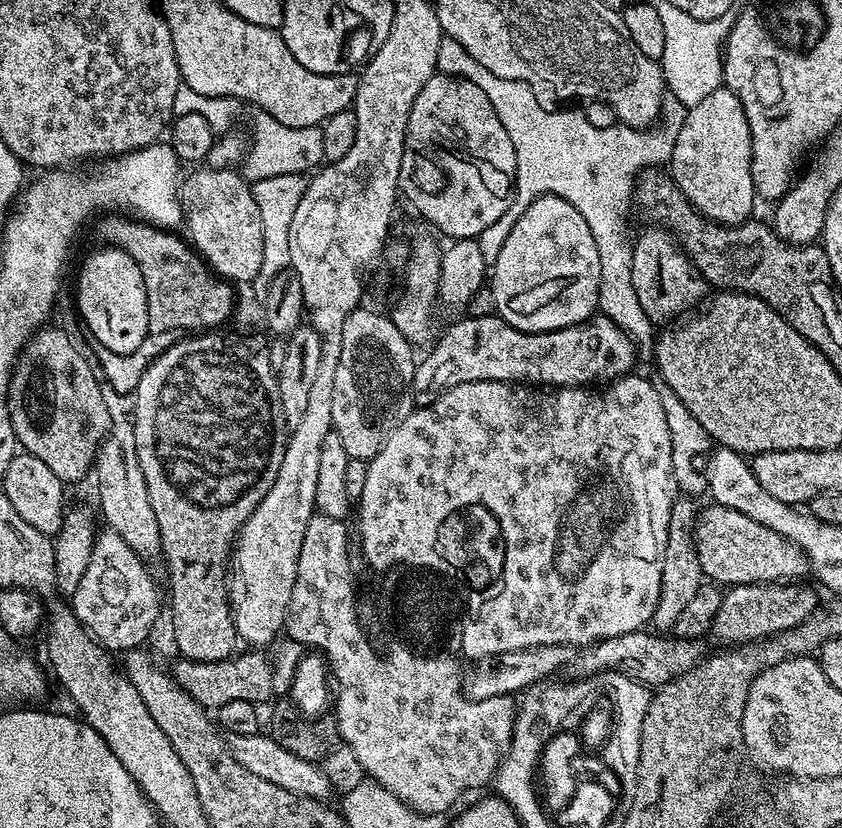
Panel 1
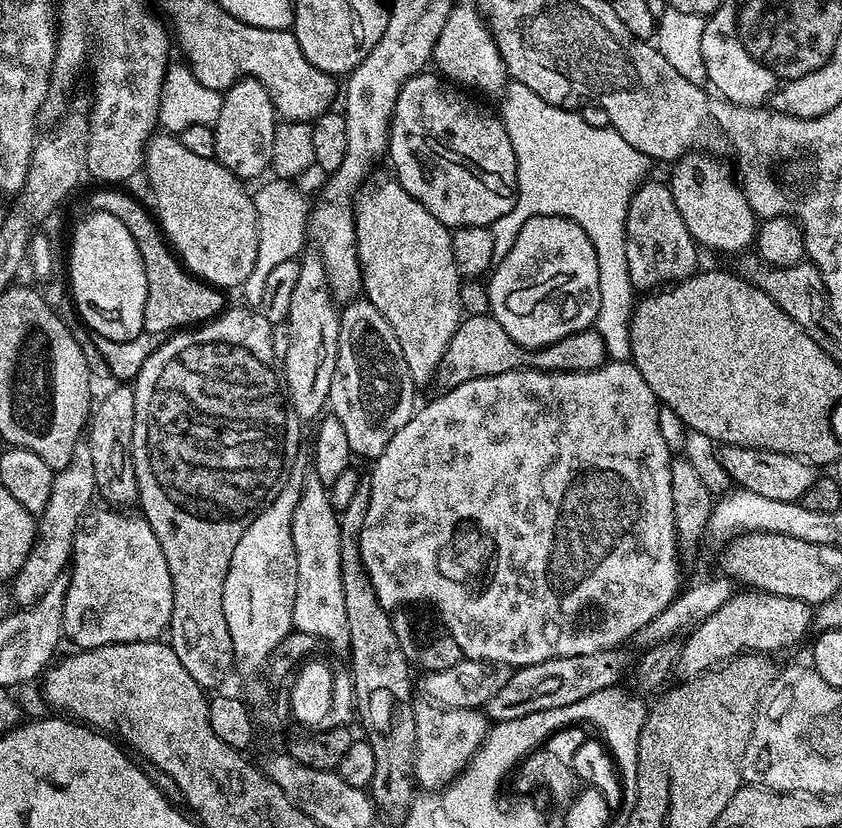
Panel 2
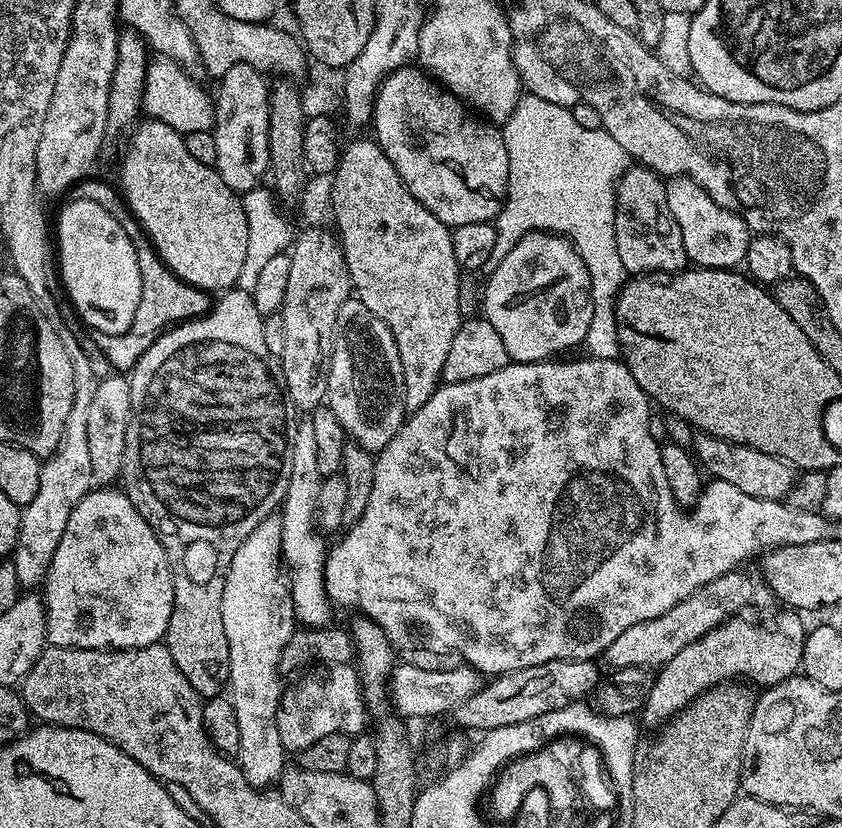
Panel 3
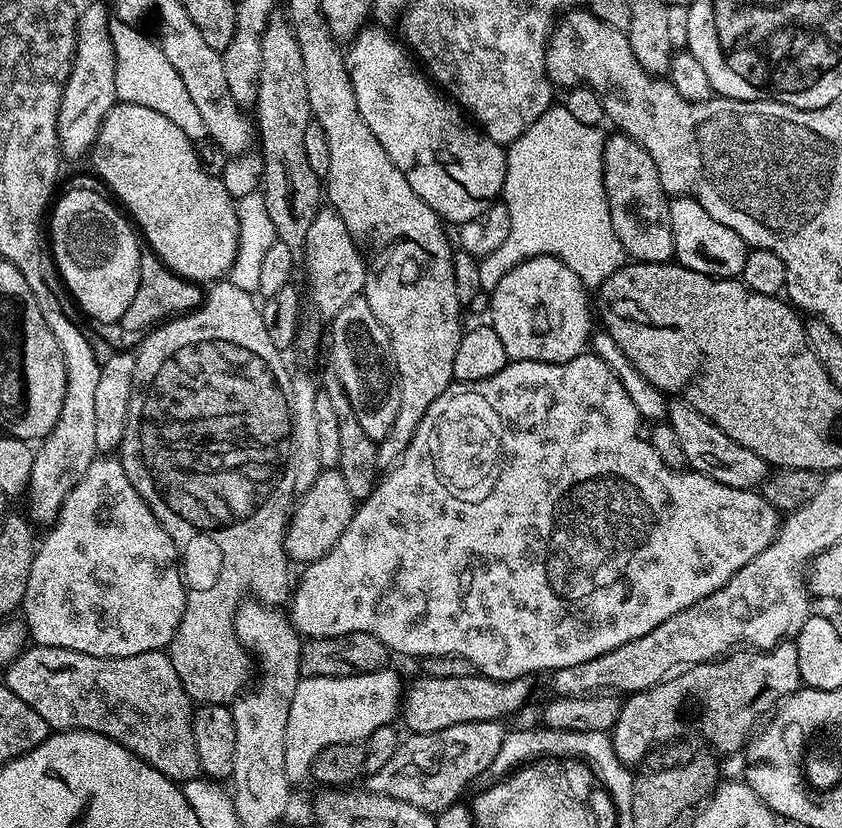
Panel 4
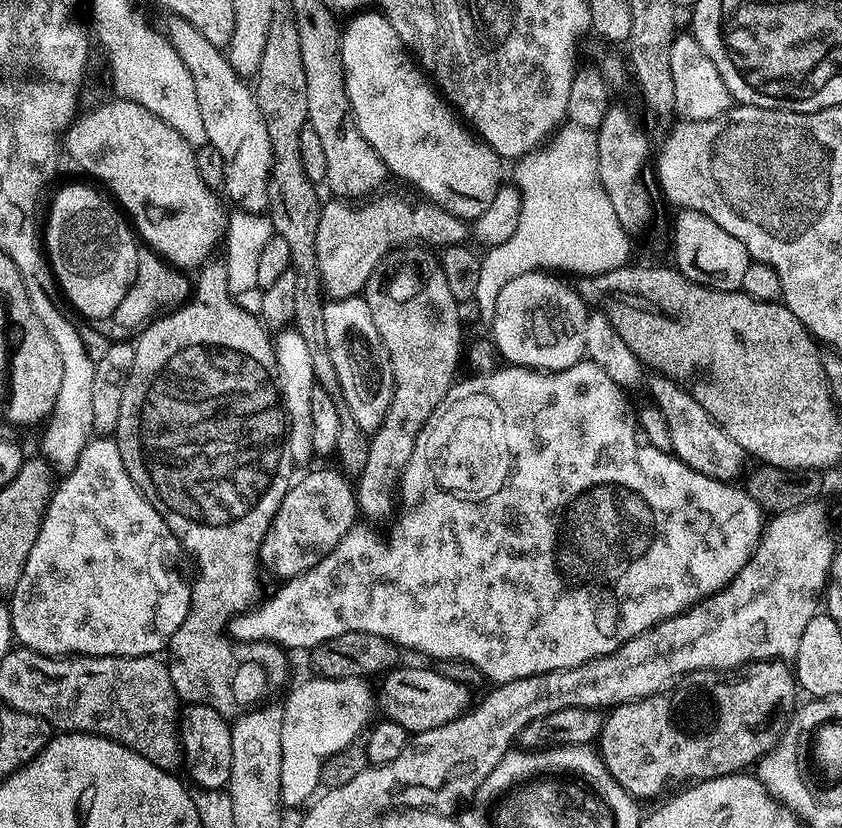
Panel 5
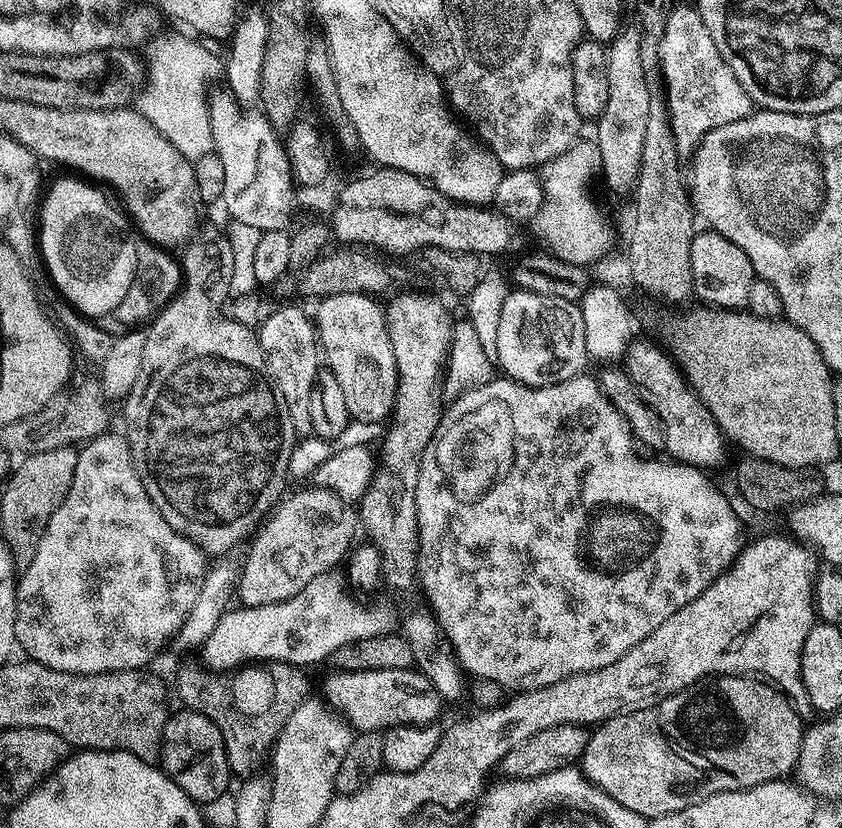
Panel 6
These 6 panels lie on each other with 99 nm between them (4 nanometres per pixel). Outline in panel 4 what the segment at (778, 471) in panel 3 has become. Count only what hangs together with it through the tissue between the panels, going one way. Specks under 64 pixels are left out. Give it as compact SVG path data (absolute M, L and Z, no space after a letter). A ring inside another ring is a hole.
M676 398L669 403L666 423L674 426L674 434L678 434L678 442L682 446L682 454L686 454L686 465L693 472L714 478L731 488L755 489L763 485L770 475L770 466L754 450L746 450L734 438L730 438L714 422L710 422L694 406Z

